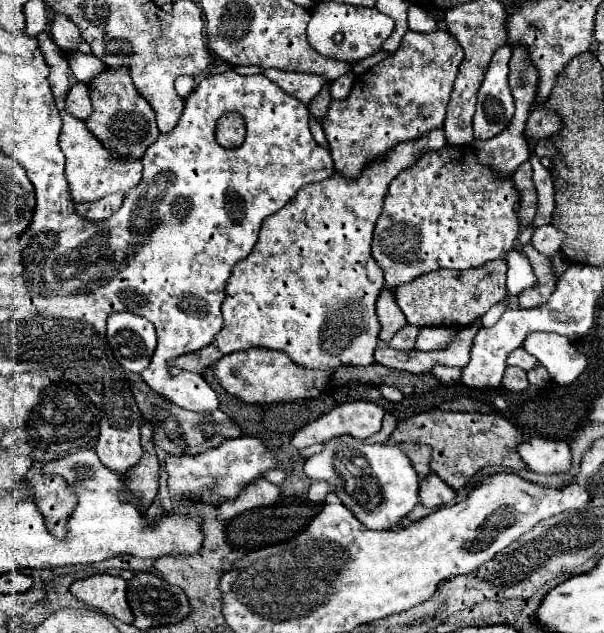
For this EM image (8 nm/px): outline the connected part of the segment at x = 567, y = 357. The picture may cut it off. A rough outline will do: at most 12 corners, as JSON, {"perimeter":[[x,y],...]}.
{"perimeter":[[529,333],[523,349],[557,383],[573,383],[587,357],[557,333]]}

